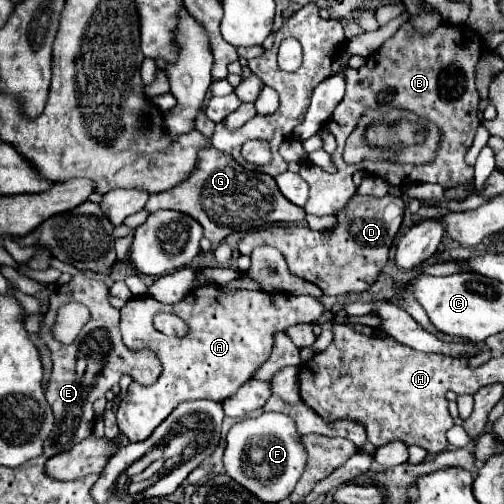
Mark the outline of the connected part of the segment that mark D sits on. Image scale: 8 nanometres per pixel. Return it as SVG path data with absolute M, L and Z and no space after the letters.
M354 195L348 205L338 213L338 225L332 227L332 235L322 239L320 231L312 231L308 227L268 227L262 231L248 233L240 239L238 251L242 255L250 255L252 249L260 245L276 247L286 263L288 269L318 285L324 295L344 295L350 291L366 291L376 281L378 273L382 271L384 263L388 261L388 251L394 241L394 235L400 229L404 217L404 201L396 195L384 197L360 197Z

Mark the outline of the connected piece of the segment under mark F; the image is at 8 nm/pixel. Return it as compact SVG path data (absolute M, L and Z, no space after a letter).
M262 413L260 417L238 421L228 431L224 467L236 483L244 485L250 493L256 493L260 501L278 503L294 491L296 481L306 467L306 451L290 417L284 417L282 413Z

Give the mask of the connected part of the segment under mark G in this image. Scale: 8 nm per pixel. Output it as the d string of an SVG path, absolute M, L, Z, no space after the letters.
M202 149L198 153L198 165L192 173L192 179L184 181L184 185L178 185L176 189L150 195L146 209L150 213L158 209L176 209L182 213L188 213L200 225L204 227L204 237L210 239L210 243L218 245L234 231L250 231L252 227L262 227L272 223L302 223L306 219L306 213L302 207L290 203L280 189L276 187L276 181L260 173L256 169L244 169L238 165L228 153L222 153L218 149Z

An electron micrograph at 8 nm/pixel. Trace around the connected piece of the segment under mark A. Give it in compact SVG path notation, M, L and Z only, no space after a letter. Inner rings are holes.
M206 283L190 291L178 303L160 303L150 295L132 297L120 309L120 331L124 345L132 351L150 349L162 363L162 373L152 385L130 383L124 401L118 405L116 421L120 431L134 443L144 441L184 401L232 397L268 361L274 335L288 327L316 321L324 305L316 297L298 297L274 291L224 291L218 283ZM172 313L188 325L184 337L164 335L154 327L154 315Z

